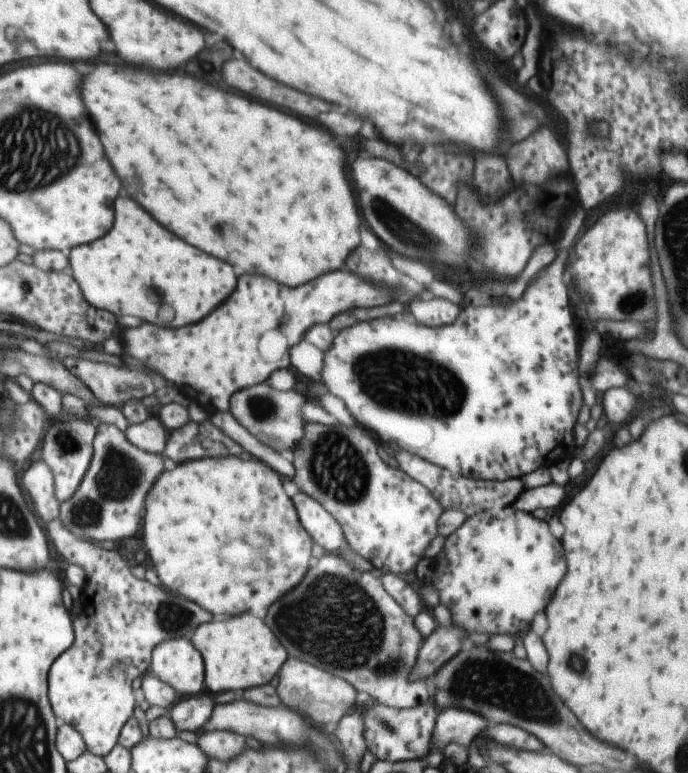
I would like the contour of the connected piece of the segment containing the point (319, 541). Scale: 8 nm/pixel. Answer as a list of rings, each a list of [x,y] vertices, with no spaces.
[[[306,493],[297,494],[295,504],[303,516],[303,527],[319,547],[336,554],[341,547],[348,545],[341,524],[317,500]]]

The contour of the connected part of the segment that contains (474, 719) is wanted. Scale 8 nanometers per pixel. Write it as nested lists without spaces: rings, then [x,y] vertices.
[[[450,707],[439,711],[427,744],[426,756],[429,756],[434,748],[441,751],[449,743],[469,747],[473,738],[487,725],[489,724],[482,717],[468,711]]]

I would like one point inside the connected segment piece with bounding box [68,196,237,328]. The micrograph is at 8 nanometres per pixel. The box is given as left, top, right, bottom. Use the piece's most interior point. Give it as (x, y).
(141, 269)

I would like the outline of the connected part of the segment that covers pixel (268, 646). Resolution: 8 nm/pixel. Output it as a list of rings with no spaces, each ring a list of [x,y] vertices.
[[[248,613],[204,623],[195,632],[192,642],[206,663],[205,690],[212,695],[229,691],[241,695],[249,688],[267,684],[280,675],[289,658],[289,652],[265,620]]]

